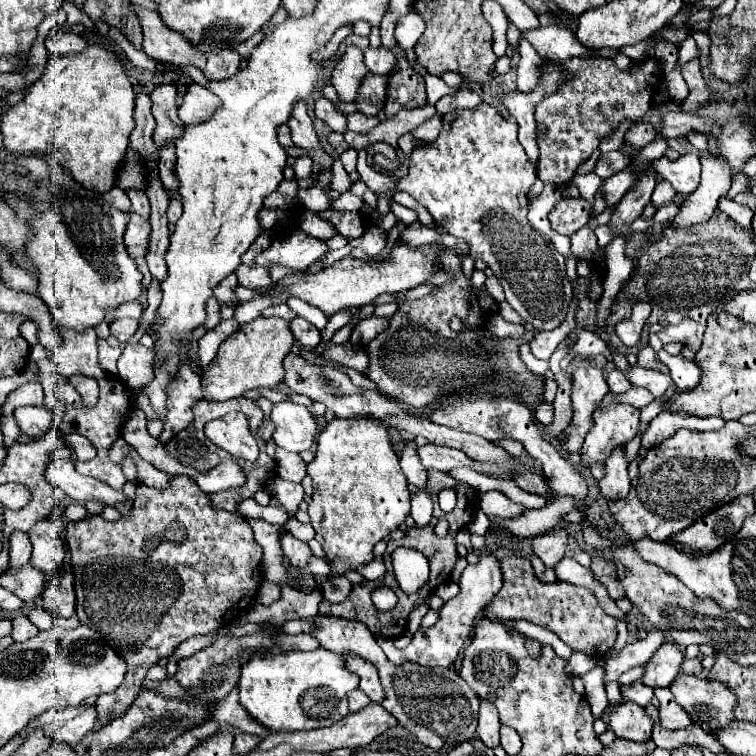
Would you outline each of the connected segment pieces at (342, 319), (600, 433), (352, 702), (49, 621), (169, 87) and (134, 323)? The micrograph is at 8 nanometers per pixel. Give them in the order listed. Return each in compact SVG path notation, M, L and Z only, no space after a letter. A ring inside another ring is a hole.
M340 309L336 315L332 315L332 317L330 317L330 321L328 321L328 325L326 325L326 329L322 331L322 343L324 343L324 341L328 341L328 339L332 339L334 331L338 331L340 327L344 327L350 319L352 319L350 309Z
M610 403L594 411L594 427L582 445L582 465L588 469L592 463L604 463L610 451L628 443L640 427L640 409L628 403Z
M354 689L354 691L348 695L348 707L350 707L350 711L352 711L352 713L356 713L356 711L364 709L368 703L370 703L368 695L366 695L366 693L362 693L360 689Z
M32 609L32 611L28 613L28 619L30 619L40 631L46 631L46 629L50 629L50 627L54 625L54 619L52 619L52 615L50 615L46 609Z
M164 81L152 91L152 115L156 119L154 143L160 147L174 141L178 137L178 131L182 131L182 121L176 113L176 97L178 89L172 81Z
M124 317L124 319L116 319L116 321L110 323L110 333L112 333L120 343L126 343L136 331L138 331L138 319Z

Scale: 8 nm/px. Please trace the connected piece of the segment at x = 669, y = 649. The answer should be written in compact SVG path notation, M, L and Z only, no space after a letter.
M664 643L648 661L646 665L646 675L642 677L642 683L648 687L668 687L674 677L680 671L680 665L684 661L682 651L678 649L676 643Z

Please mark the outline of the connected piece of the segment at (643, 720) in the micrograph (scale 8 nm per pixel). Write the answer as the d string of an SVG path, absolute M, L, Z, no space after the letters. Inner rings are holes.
M628 699L620 705L608 705L606 711L608 729L614 731L618 737L630 739L630 741L646 741L652 737L654 723L644 713L642 707L636 703L630 703Z

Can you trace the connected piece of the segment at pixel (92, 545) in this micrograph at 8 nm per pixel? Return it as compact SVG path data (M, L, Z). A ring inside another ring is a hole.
M176 475L170 483L170 487L166 491L154 491L152 487L140 487L136 489L136 499L134 499L134 511L128 517L122 517L114 523L104 521L100 515L88 515L80 521L70 521L66 527L66 541L68 541L68 549L72 555L72 569L74 569L74 577L76 577L76 615L82 621L82 625L98 631L106 643L110 643L110 647L114 651L118 651L118 655L122 655L122 659L126 661L126 677L122 681L122 685L112 691L112 693L102 693L96 701L98 707L98 721L100 723L108 723L112 717L120 717L128 711L130 703L138 697L138 693L142 691L142 681L146 677L146 671L150 665L158 663L162 657L170 657L174 653L174 649L186 641L188 637L196 637L196 635L208 635L210 631L216 631L224 625L230 625L242 611L248 609L248 605L256 599L258 587L262 583L262 571L260 571L260 563L262 563L262 549L258 547L258 543L254 543L250 525L246 523L246 519L240 513L228 513L224 509L216 509L210 503L208 493L204 493L194 479L190 479L188 475Z

